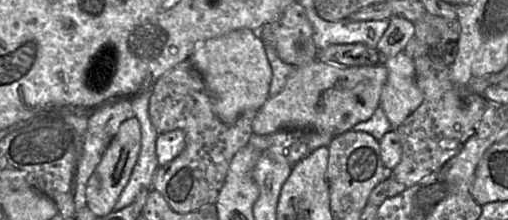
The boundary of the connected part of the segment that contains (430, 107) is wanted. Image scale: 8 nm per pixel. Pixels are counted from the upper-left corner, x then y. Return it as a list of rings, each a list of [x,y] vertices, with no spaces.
[[[427,55],[417,58],[414,63],[417,85],[422,91],[424,99],[422,104],[397,129],[393,129],[399,137],[402,156],[399,164],[392,169],[392,174],[388,179],[388,198],[395,197],[419,183],[423,178],[441,168],[449,159],[456,156],[462,150],[466,141],[475,134],[484,113],[492,103],[484,96],[455,84],[450,78],[450,67],[433,62]]]

